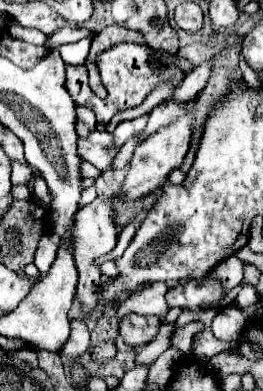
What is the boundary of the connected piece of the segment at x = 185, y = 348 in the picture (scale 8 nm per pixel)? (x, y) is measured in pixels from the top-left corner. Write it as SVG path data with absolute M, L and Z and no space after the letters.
M187 322L183 328L179 328L179 330L175 332L171 344L177 346L179 352L187 354L187 352L189 352L189 346L191 346L191 342L193 342L193 336L199 334L199 332L203 332L203 328L205 328L203 322Z

